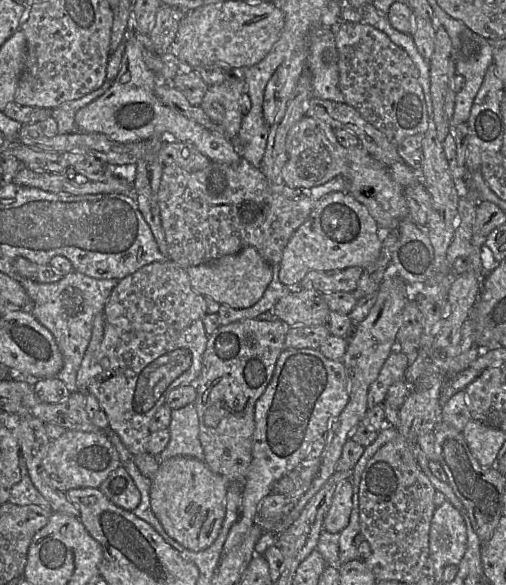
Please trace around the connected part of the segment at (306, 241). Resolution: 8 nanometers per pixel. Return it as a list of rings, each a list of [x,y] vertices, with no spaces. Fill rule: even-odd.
[[[333,192],[322,198],[307,220],[295,231],[279,263],[279,280],[288,287],[297,287],[310,271],[342,270],[348,267],[369,268],[378,259],[382,247],[382,231],[367,208],[348,192]]]

